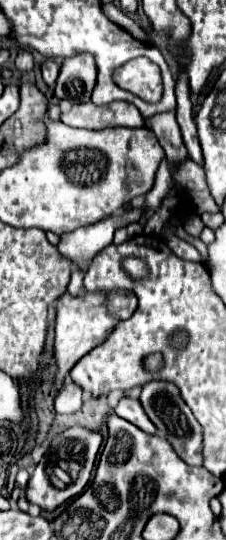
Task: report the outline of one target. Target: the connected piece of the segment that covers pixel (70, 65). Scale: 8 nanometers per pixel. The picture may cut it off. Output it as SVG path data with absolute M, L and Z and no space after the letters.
M83 52L71 58L65 58L61 64L61 74L57 78L55 96L67 98L73 104L91 100L91 90L95 86L97 66L91 54Z

